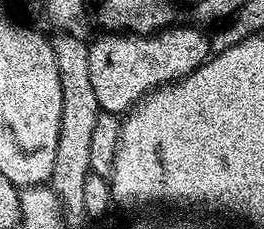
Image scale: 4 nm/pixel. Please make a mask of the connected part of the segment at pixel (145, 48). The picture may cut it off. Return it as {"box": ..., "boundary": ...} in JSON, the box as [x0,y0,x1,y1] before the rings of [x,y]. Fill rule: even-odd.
{"box":[88,26,212,114],"boundary":[[[176,26],[141,36],[130,32],[99,34],[88,43],[89,79],[100,109],[107,114],[126,114],[148,92],[183,80],[212,55],[211,41],[199,36],[195,26]]]}

